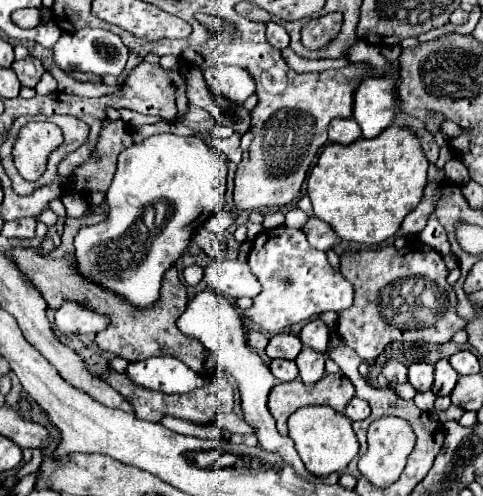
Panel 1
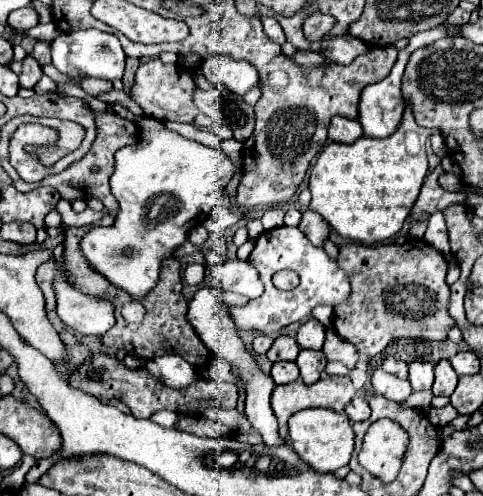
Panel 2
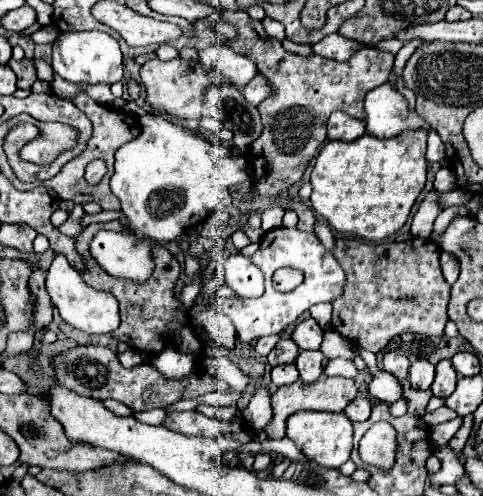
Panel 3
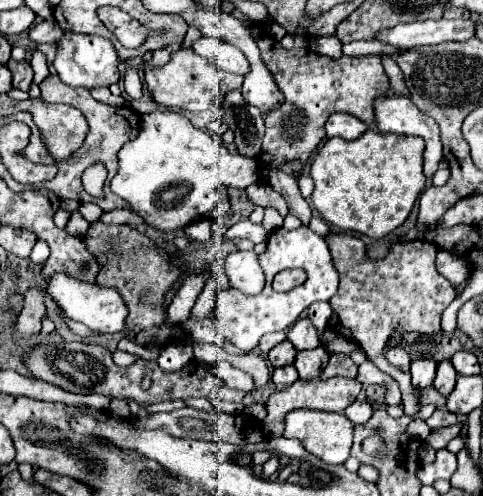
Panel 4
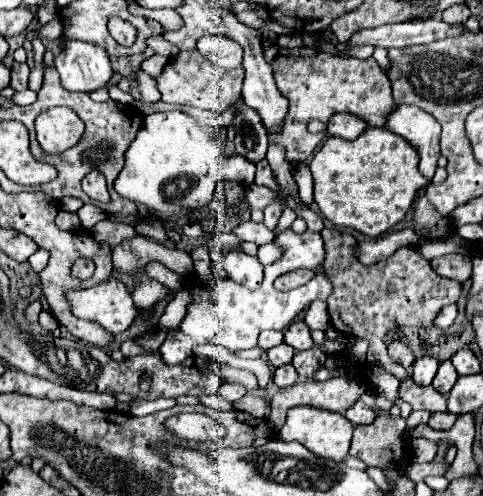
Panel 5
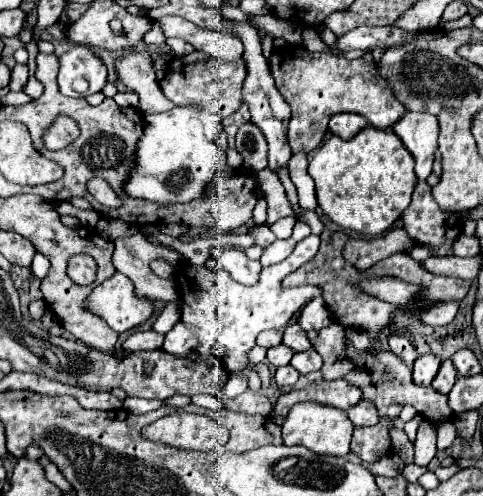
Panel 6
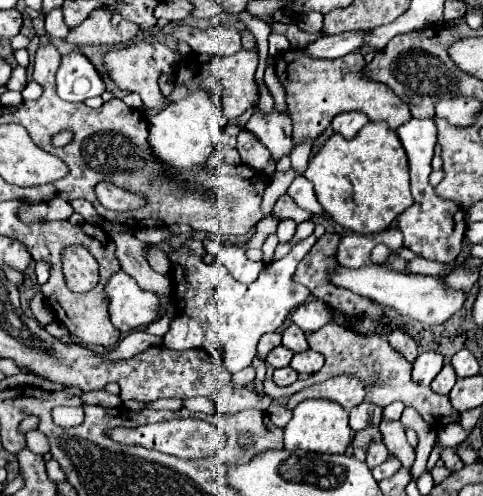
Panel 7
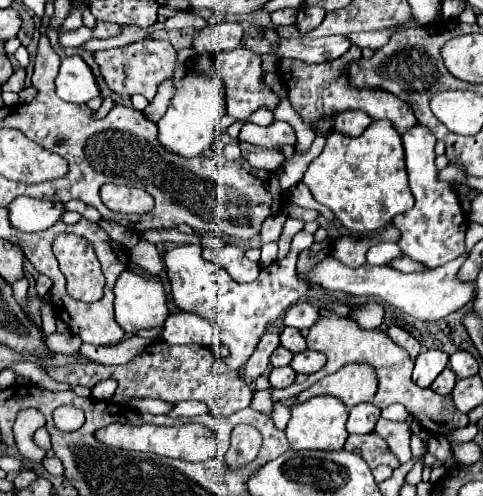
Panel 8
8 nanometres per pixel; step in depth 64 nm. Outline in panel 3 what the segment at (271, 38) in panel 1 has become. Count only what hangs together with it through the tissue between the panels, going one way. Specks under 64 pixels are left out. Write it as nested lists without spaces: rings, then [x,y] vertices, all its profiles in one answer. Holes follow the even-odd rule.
[[[264,18],[262,20],[262,26],[264,26],[264,32],[270,36],[270,38],[276,38],[276,40],[284,40],[284,26],[272,18]]]

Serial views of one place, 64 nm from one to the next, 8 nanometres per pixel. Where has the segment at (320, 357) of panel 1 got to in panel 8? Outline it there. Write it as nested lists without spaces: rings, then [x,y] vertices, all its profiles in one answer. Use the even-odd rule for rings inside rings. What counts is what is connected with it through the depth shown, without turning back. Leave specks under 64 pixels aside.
[[[306,350],[306,352],[300,352],[292,358],[290,366],[296,370],[296,372],[302,372],[302,374],[312,374],[312,372],[318,372],[322,366],[326,364],[326,358],[316,352],[316,350]]]

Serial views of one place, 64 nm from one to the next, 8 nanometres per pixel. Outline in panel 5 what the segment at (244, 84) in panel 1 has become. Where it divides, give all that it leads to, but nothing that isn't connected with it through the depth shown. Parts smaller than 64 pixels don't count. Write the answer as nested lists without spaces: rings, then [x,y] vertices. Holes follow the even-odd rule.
[[[202,36],[196,42],[198,52],[208,58],[212,64],[226,68],[226,70],[234,70],[234,68],[242,68],[242,48],[228,38],[220,38],[220,36]]]

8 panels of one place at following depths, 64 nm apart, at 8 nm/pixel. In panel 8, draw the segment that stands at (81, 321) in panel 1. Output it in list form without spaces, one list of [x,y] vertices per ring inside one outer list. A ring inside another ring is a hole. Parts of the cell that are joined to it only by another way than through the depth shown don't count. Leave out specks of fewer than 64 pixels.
[[[130,270],[118,276],[114,296],[114,318],[126,334],[162,326],[168,316],[164,286],[160,282],[146,282]]]

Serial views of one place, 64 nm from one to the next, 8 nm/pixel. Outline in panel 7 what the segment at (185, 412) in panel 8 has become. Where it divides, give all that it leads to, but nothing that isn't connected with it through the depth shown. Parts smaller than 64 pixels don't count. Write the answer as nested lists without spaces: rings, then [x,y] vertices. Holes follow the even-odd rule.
[[[188,398],[188,400],[184,400],[184,408],[192,410],[192,412],[204,412],[204,414],[216,413],[214,402],[208,398]]]

